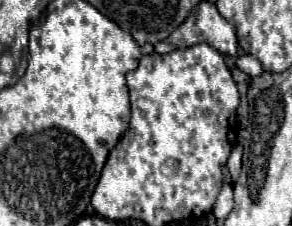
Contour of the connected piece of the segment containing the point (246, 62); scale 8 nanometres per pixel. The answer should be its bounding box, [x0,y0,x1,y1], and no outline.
[235,54,263,76]

